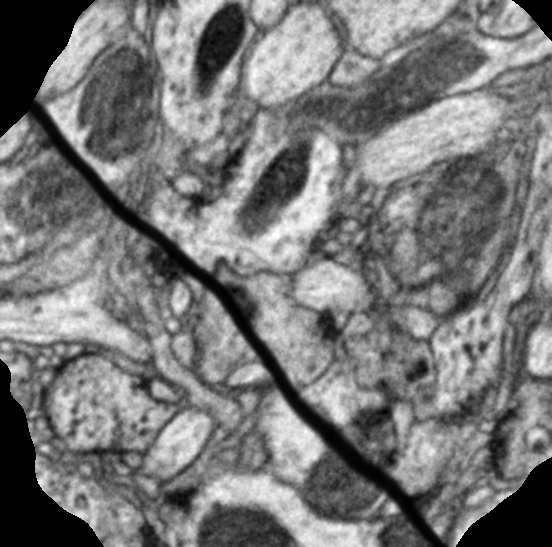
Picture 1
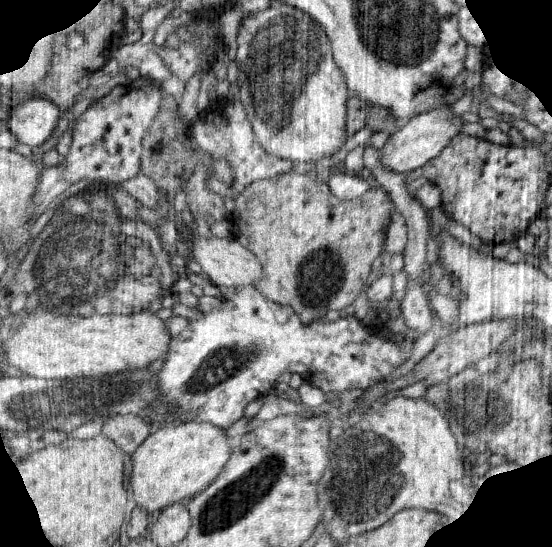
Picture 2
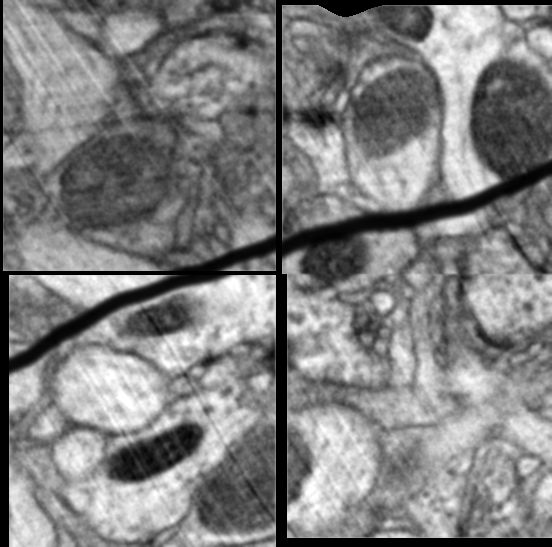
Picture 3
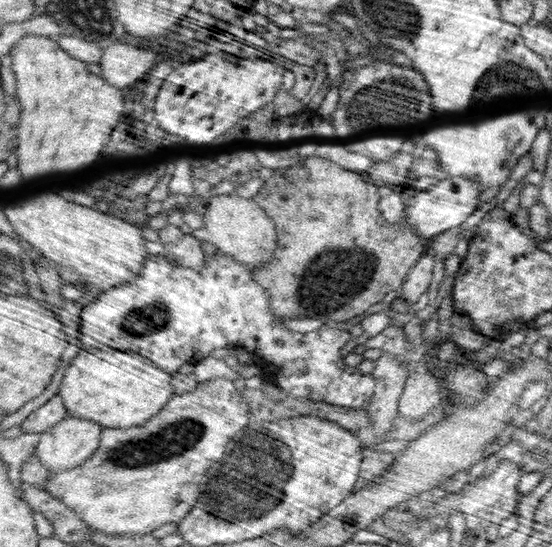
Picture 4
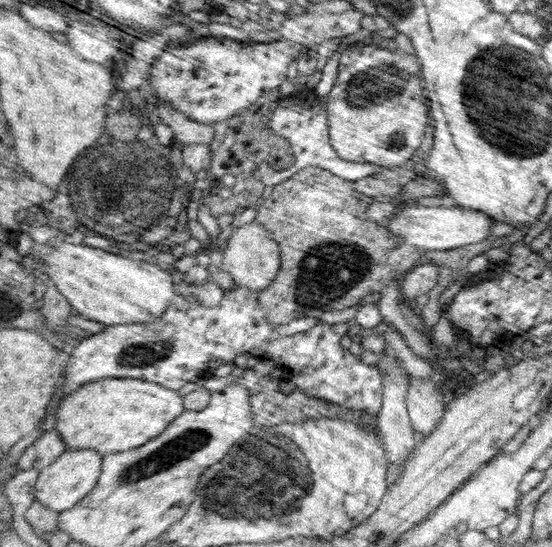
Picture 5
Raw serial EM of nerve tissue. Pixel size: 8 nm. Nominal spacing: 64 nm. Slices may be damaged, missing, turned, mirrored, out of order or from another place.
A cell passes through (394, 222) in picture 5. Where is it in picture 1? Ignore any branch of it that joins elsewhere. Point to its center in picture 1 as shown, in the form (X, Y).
(181, 439)

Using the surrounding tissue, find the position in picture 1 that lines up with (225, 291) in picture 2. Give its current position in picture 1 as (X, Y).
(314, 253)

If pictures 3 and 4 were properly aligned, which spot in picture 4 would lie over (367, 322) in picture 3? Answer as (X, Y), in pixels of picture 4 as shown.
(356, 345)

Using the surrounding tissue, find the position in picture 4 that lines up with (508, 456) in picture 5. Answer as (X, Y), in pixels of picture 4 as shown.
(510, 456)

